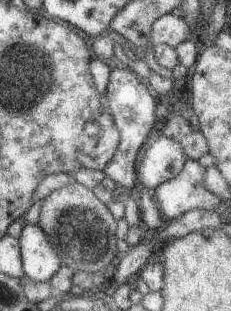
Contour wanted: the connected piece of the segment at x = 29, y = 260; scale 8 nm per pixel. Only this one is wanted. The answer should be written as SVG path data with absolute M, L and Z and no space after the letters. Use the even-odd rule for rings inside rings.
M23 223L18 243L25 278L33 282L48 281L59 270L57 250L37 224Z

